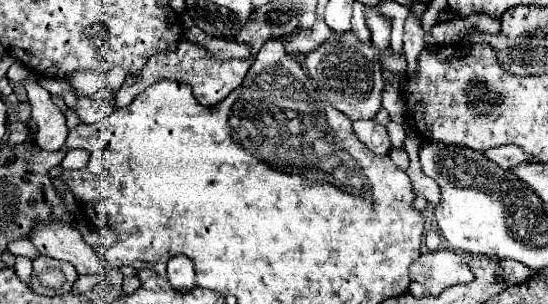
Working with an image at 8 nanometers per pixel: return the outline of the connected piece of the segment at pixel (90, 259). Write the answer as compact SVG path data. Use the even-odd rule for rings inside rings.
M39 221L31 229L29 239L41 255L71 263L79 275L95 275L103 265L103 259L81 239L81 233L73 223Z

